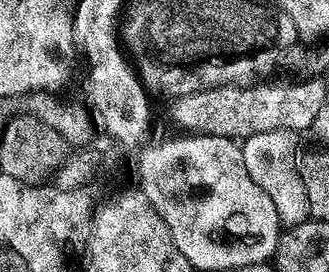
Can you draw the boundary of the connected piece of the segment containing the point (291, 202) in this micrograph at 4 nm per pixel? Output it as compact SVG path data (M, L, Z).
M277 130L260 132L260 136L248 136L241 143L244 168L248 168L248 176L252 176L252 180L264 188L264 196L272 200L279 223L286 228L299 226L301 222L307 221L310 213L304 180L298 171L298 138L299 135L293 130Z

